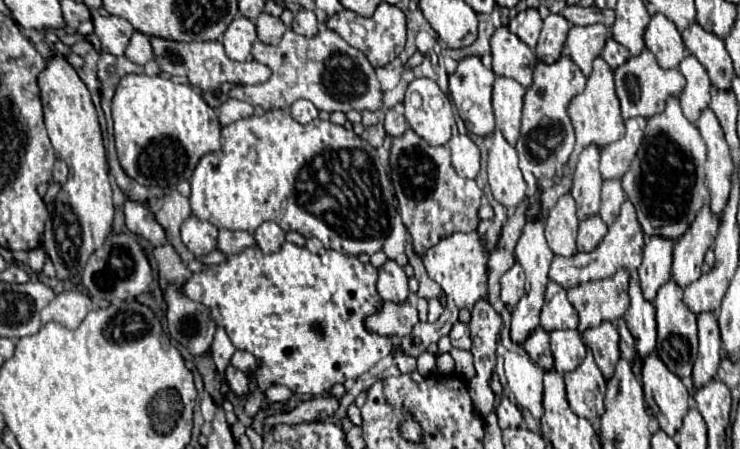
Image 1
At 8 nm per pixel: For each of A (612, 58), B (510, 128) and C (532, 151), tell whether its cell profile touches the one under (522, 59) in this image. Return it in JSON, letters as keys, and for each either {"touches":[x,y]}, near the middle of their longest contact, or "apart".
{"A":"apart","B":{"touches":[512,79]},"C":{"touches":[532,76]}}

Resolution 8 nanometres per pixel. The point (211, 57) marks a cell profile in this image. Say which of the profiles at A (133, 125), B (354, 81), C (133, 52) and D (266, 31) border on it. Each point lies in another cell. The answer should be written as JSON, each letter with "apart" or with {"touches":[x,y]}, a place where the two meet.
{"A":{"touches":[192,86]},"B":{"touches":[263,81]},"C":{"touches":[151,47]},"D":"apart"}

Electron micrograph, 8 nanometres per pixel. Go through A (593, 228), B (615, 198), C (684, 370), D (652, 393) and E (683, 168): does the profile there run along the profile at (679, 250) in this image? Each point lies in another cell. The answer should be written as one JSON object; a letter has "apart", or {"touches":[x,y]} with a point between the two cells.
{"A":"apart","B":"apart","C":{"touches":[676,284]},"D":"apart","E":{"touches":[691,223]}}

